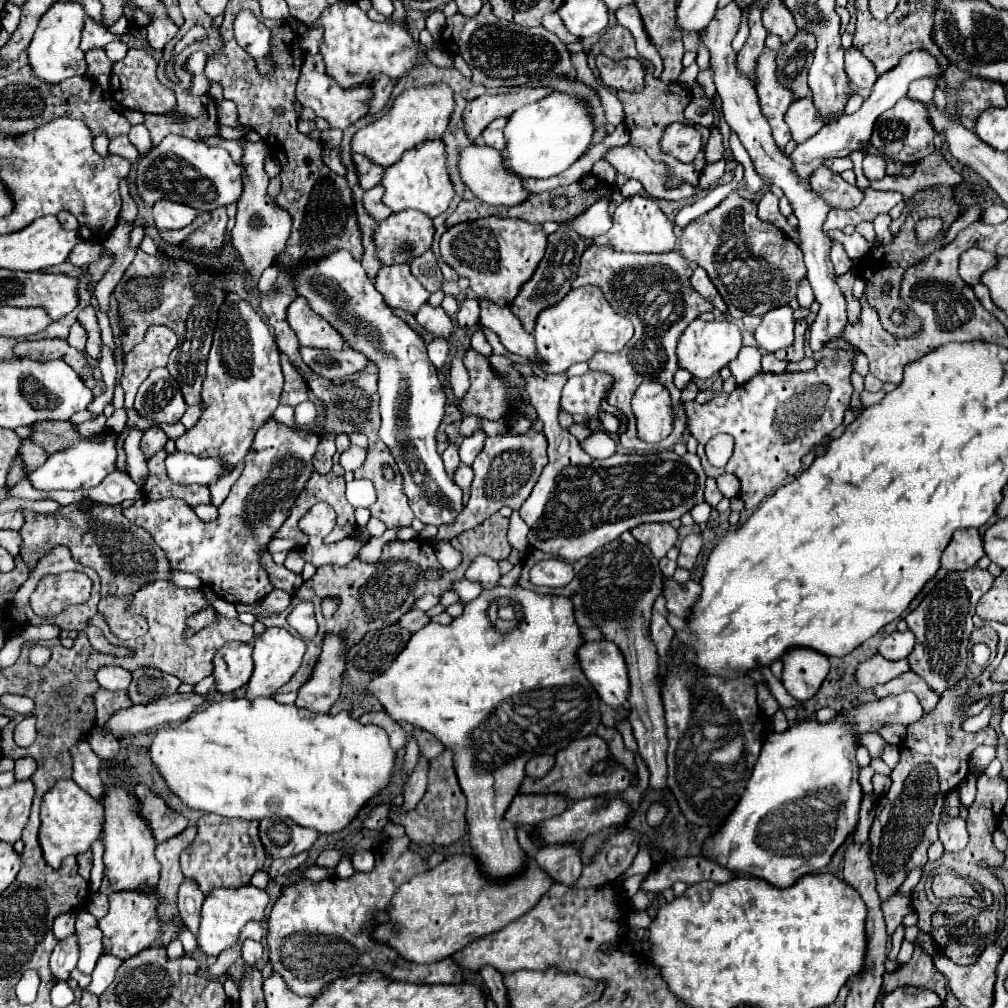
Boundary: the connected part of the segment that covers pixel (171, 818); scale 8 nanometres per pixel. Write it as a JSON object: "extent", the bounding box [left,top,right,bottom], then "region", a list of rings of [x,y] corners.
{"extent":[135,784,189,842],"region":[[[137,784],[135,796],[141,802],[141,814],[149,820],[149,826],[157,842],[165,842],[167,838],[173,838],[187,828],[189,820],[179,812],[171,810],[165,798],[157,796],[149,786]]]}

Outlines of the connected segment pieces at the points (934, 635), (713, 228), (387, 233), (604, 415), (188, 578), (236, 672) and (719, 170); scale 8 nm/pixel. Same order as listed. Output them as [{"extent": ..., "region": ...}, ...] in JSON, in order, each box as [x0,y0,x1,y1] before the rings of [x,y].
[{"extent":[905,566,993,694],"region":[[[977,566],[965,572],[949,572],[935,584],[919,606],[905,616],[909,630],[913,630],[917,638],[917,644],[909,654],[911,670],[939,694],[943,694],[947,686],[955,686],[965,676],[969,636],[975,628],[985,626],[985,622],[975,614],[975,602],[979,602],[991,584],[993,576]]]},{"extent":[679,192,807,318],"region":[[[731,192],[717,208],[713,208],[711,212],[703,214],[697,220],[693,220],[683,230],[679,250],[689,264],[697,264],[709,274],[711,282],[723,296],[727,310],[733,318],[743,318],[745,314],[761,316],[761,314],[769,312],[771,308],[787,304],[791,298],[795,298],[797,284],[807,272],[801,248],[795,242],[791,242],[777,226],[773,226],[771,222],[765,222],[757,216],[755,200],[743,198],[737,192]]]},{"extent":[375,210,433,264],"region":[[[401,210],[377,226],[375,246],[381,264],[411,262],[431,248],[433,222],[419,210]]]},{"extent":[599,410,619,438],"region":[[[601,410],[599,422],[601,422],[601,426],[603,426],[603,430],[605,430],[607,434],[613,434],[613,436],[617,438],[617,432],[619,432],[619,420],[617,420],[613,414]]]},{"extent":[173,570,201,588],"region":[[[173,570],[173,584],[177,584],[177,586],[183,586],[183,588],[199,588],[201,586],[201,582],[199,582],[199,578],[197,576],[193,576],[193,574],[187,574],[187,572],[179,572],[179,570]]]},{"extent":[213,642,253,692],"region":[[[227,642],[215,656],[213,676],[219,692],[233,692],[245,686],[253,672],[253,646],[243,642]]]},{"extent":[699,158,725,188],"region":[[[721,158],[721,160],[717,160],[717,162],[711,162],[711,164],[707,164],[707,166],[703,168],[699,184],[701,184],[703,188],[709,188],[713,182],[717,182],[717,180],[723,176],[723,172],[725,172],[725,158]]]}]

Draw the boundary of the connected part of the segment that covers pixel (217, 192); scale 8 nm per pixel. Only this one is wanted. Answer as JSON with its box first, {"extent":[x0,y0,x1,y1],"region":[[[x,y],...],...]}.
{"extent":[135,136,242,212],"region":[[[167,136],[159,146],[153,146],[141,156],[135,168],[135,194],[139,204],[155,204],[159,200],[171,200],[187,204],[199,212],[215,210],[219,206],[229,206],[239,200],[242,166],[233,164],[229,152],[221,146],[207,146],[183,136]]]}

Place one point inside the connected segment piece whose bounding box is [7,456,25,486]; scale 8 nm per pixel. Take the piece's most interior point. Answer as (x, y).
(16, 474)

